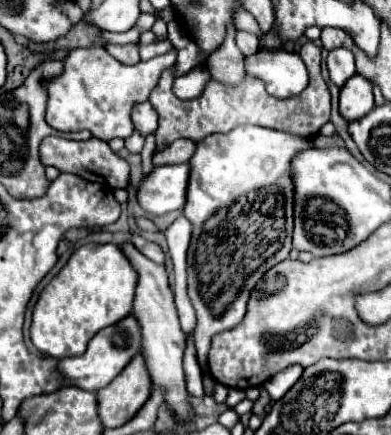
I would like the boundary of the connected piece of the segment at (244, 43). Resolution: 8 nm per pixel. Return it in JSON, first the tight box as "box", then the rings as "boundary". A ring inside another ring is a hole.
{"box":[237,32,257,56],"boundary":[[[237,32],[237,46],[243,52],[243,56],[253,56],[257,52],[257,36]]]}

